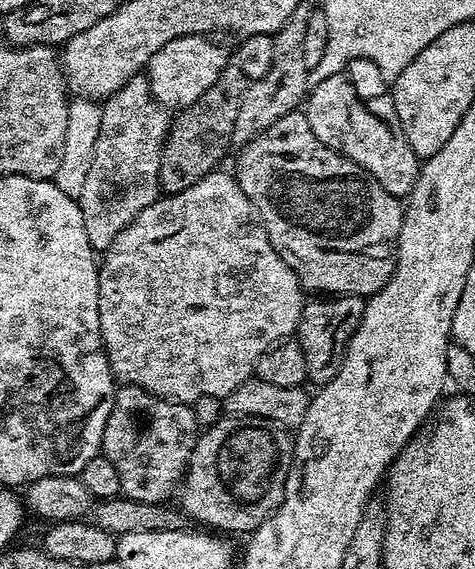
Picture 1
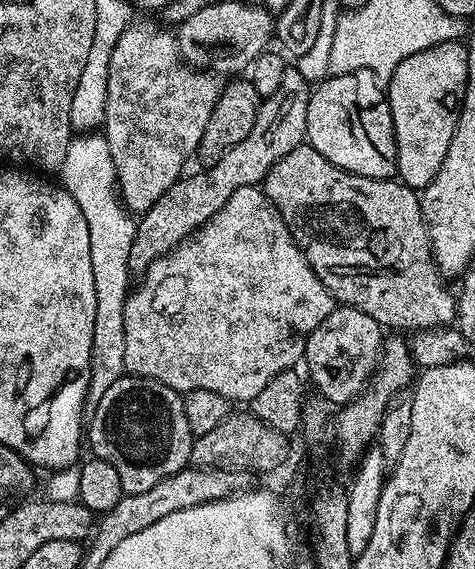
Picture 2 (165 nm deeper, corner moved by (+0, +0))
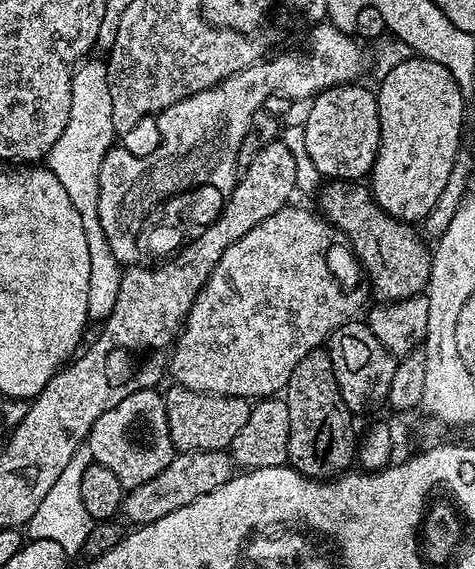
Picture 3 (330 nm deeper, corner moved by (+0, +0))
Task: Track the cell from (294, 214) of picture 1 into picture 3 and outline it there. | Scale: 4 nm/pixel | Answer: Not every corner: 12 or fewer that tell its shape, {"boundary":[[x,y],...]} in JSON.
{"boundary":[[333,179],[319,211],[348,235],[377,297],[421,295],[432,252],[363,183]]}

